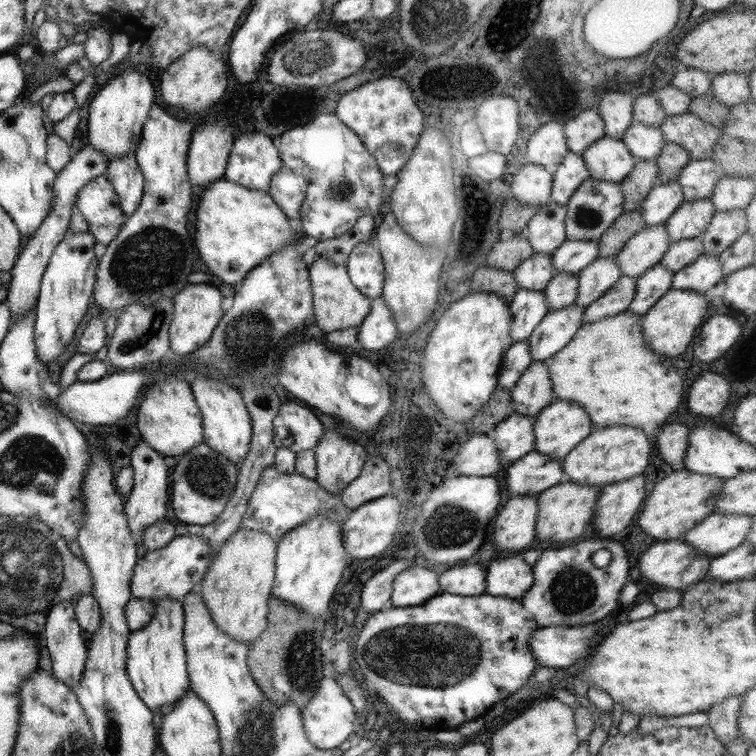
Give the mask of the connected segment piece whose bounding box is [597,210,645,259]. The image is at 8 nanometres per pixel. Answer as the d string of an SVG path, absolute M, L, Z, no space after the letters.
M639 210L623 212L598 239L598 258L615 258L627 240L643 228Z

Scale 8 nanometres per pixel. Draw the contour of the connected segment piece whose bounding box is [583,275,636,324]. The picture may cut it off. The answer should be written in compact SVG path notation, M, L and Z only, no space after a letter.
M619 276L615 284L589 306L584 307L583 323L597 322L626 310L635 294L635 277Z

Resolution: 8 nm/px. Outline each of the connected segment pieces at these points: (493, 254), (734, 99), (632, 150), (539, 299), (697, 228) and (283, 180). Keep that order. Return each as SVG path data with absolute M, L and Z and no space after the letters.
M521 234L513 235L507 242L495 243L485 260L486 267L512 273L517 266L534 254L531 244Z
M727 72L713 75L709 93L728 108L750 100L747 74Z
M632 122L620 140L635 160L655 160L664 143L659 127L643 126L641 122Z
M517 289L509 306L510 342L524 342L548 313L549 306L539 290Z
M708 199L682 203L664 225L669 243L699 237L705 232L714 214Z
M281 166L271 175L268 194L279 211L288 220L293 220L300 218L300 207L307 194L306 189L307 182L301 174Z

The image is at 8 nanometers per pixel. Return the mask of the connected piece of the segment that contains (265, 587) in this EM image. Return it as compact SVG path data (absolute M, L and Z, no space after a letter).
M239 527L219 547L197 588L217 629L247 646L268 625L266 616L274 581L275 554L276 544L269 535Z

